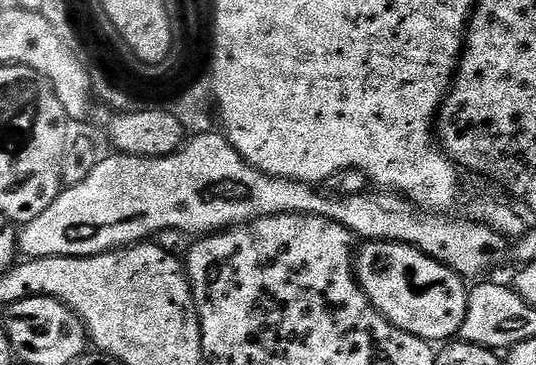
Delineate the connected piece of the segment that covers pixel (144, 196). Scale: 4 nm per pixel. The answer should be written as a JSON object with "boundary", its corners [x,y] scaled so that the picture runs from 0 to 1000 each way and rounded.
{"boundary":[[[405,353],[354,367],[326,419],[304,430],[209,422],[198,436],[196,427],[183,433],[162,496],[138,512],[121,512],[110,540],[103,540],[103,551],[88,562],[84,581],[73,584],[65,605],[45,614],[34,630],[32,685],[47,710],[190,699],[194,688],[231,682],[252,666],[284,658],[293,649],[285,644],[300,644],[306,633],[340,633],[345,644],[360,644],[358,649],[381,649],[399,633],[420,633],[425,622],[444,622],[500,589],[601,589],[657,633],[668,658],[741,663],[771,674],[797,704],[838,729],[862,759],[897,753],[903,742],[931,729],[953,688],[951,658],[933,633],[922,633],[912,614],[836,600],[836,586],[795,578],[754,534],[731,523],[690,518],[662,540],[632,545],[608,534],[604,521],[582,501],[522,490],[491,474],[466,452]]]}

